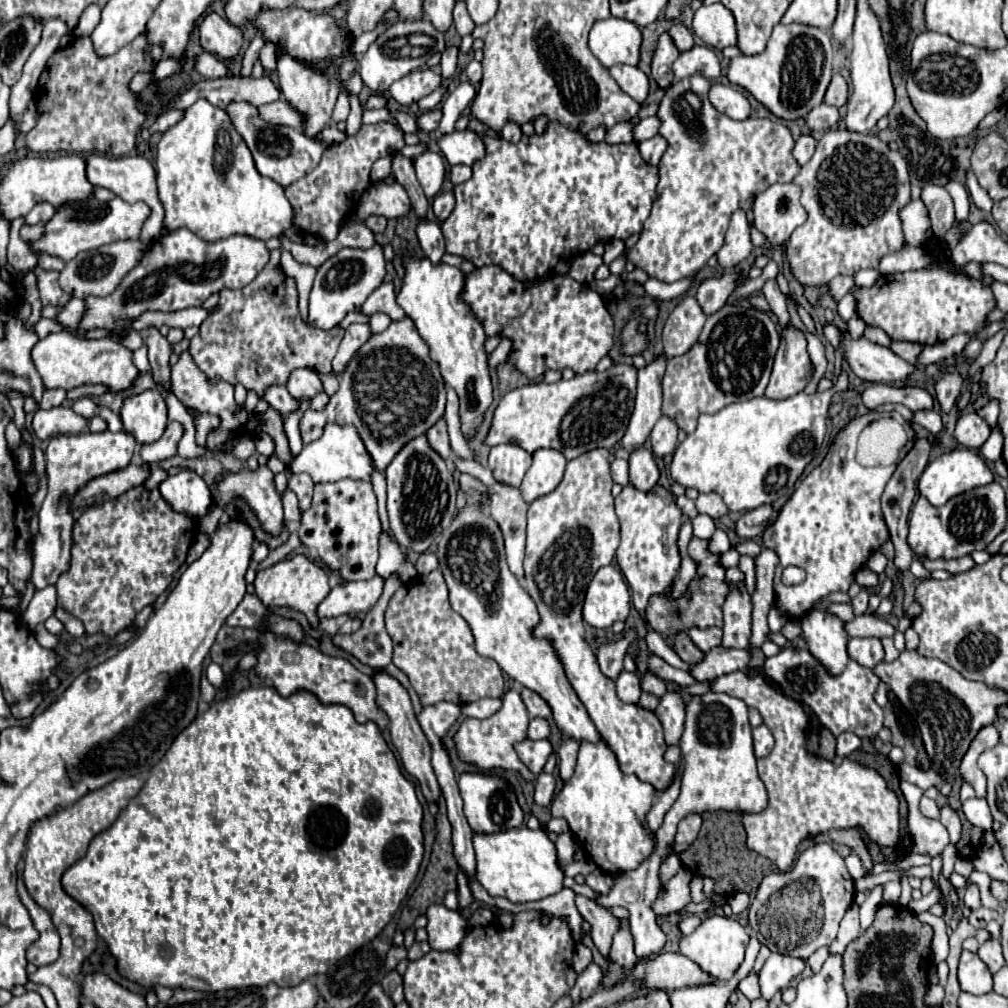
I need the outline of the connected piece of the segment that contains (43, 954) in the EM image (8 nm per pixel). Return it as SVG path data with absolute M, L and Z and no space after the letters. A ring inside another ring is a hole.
M19 865L19 893L21 893L21 903L29 911L31 919L33 919L33 925L39 931L39 939L27 951L27 961L37 965L37 967L49 965L49 963L57 961L57 957L59 957L59 933L57 933L57 927L51 921L51 915L47 911L43 911L29 897L27 889L21 881L21 865Z

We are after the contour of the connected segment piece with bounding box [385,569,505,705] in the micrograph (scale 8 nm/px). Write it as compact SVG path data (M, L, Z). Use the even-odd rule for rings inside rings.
M437 569L437 571L431 571L429 575L419 575L419 577L411 579L411 583L403 583L403 585L395 591L395 595L391 597L389 607L387 607L387 611L385 611L385 627L387 627L389 637L393 639L393 663L409 677L409 683L411 683L411 687L417 691L417 695L419 695L419 699L421 699L423 705L435 705L435 703L439 703L439 701L451 701L451 703L463 705L463 703L479 701L481 697L501 697L501 695L503 695L503 691L505 691L505 689L503 689L505 681L503 681L503 673L501 673L499 665L497 665L493 659L485 659L485 657L481 657L481 655L475 651L475 641L473 641L473 635L471 635L471 629L469 629L467 621L465 621L459 613L455 613L455 611L451 609L451 605L449 605L447 585L443 583L443 575L439 575L439 569Z

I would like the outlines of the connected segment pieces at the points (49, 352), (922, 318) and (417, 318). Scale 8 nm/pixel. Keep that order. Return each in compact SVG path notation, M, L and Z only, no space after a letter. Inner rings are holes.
M67 329L49 333L47 337L39 339L31 349L31 359L47 389L73 389L83 383L105 383L111 387L111 391L121 391L131 387L139 375L139 369L133 365L131 351L125 345L109 337L87 339Z
M941 241L925 245L925 251L931 255L931 263L925 269L883 275L873 287L857 287L853 277L835 277L827 283L829 295L835 301L841 301L841 297L851 293L857 301L857 315L867 325L883 329L893 341L935 345L951 339L957 333L967 333L973 339L969 345L965 345L961 355L973 359L983 349L984 342L977 337L977 333L987 327L987 315L995 309L995 297L979 279L971 279L961 271L949 271L943 267L943 263L949 259L945 257L945 247Z
M403 251L403 267L405 275L397 293L397 305L413 319L419 335L427 341L429 355L439 363L445 383L457 391L461 399L461 429L467 437L473 437L483 419L483 411L487 411L493 401L493 389L489 379L487 353L483 349L483 323L471 313L469 305L461 299L465 287L465 273L447 263L433 265L427 257L419 259L409 251Z

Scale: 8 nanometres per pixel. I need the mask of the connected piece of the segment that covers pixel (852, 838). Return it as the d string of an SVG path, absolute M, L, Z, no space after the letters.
M855 827L853 829L831 829L831 831L825 831L825 833L819 833L813 839L817 843L819 841L829 841L829 839L837 841L837 843L845 843L849 849L853 849L861 857L861 861L863 861L863 865L865 865L867 871L873 869L873 861L869 857L869 851L867 851L867 847L865 847L865 843L861 839L861 833Z

